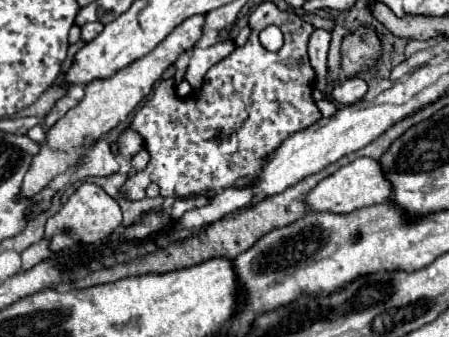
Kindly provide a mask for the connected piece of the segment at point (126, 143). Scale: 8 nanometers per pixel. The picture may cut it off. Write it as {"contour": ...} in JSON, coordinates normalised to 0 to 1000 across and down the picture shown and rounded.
{"contour":[[[287,383],[265,407],[265,460],[283,484],[292,484],[296,460],[305,460],[314,442],[318,442],[318,418],[310,418],[310,395],[292,395]]]}

